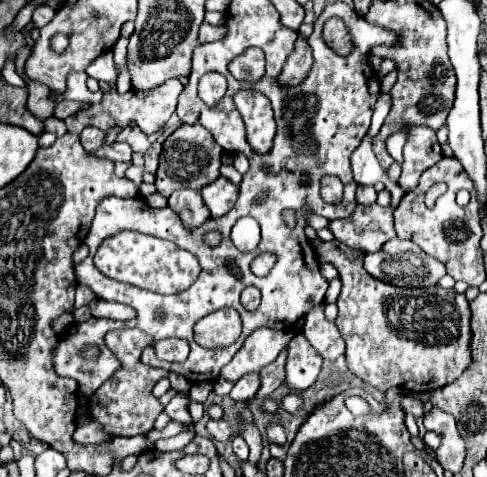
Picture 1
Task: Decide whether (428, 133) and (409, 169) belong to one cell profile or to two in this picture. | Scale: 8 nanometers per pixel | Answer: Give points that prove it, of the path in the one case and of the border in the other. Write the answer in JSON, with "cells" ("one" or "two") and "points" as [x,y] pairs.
{"cells":"one","points":[[409,168]]}

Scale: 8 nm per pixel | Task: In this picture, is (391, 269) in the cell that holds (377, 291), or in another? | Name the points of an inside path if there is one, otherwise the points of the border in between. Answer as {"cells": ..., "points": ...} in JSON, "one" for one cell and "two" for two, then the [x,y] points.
{"cells":"two","points":[[366,253],[364,268],[374,278],[382,282],[387,282],[400,288],[427,288],[438,285]]}

